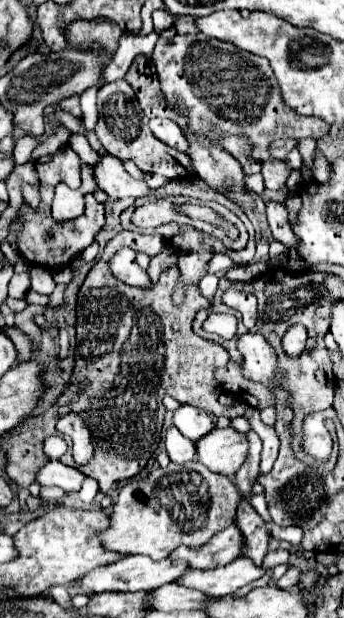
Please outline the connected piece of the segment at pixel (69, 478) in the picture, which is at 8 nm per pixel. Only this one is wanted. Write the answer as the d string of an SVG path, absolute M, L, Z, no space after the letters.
M49 461L35 475L35 481L39 485L55 485L55 487L65 489L67 493L71 493L71 491L77 493L81 489L81 485L83 485L83 479L85 479L85 475L79 469L67 467L63 463L59 463L59 461Z

